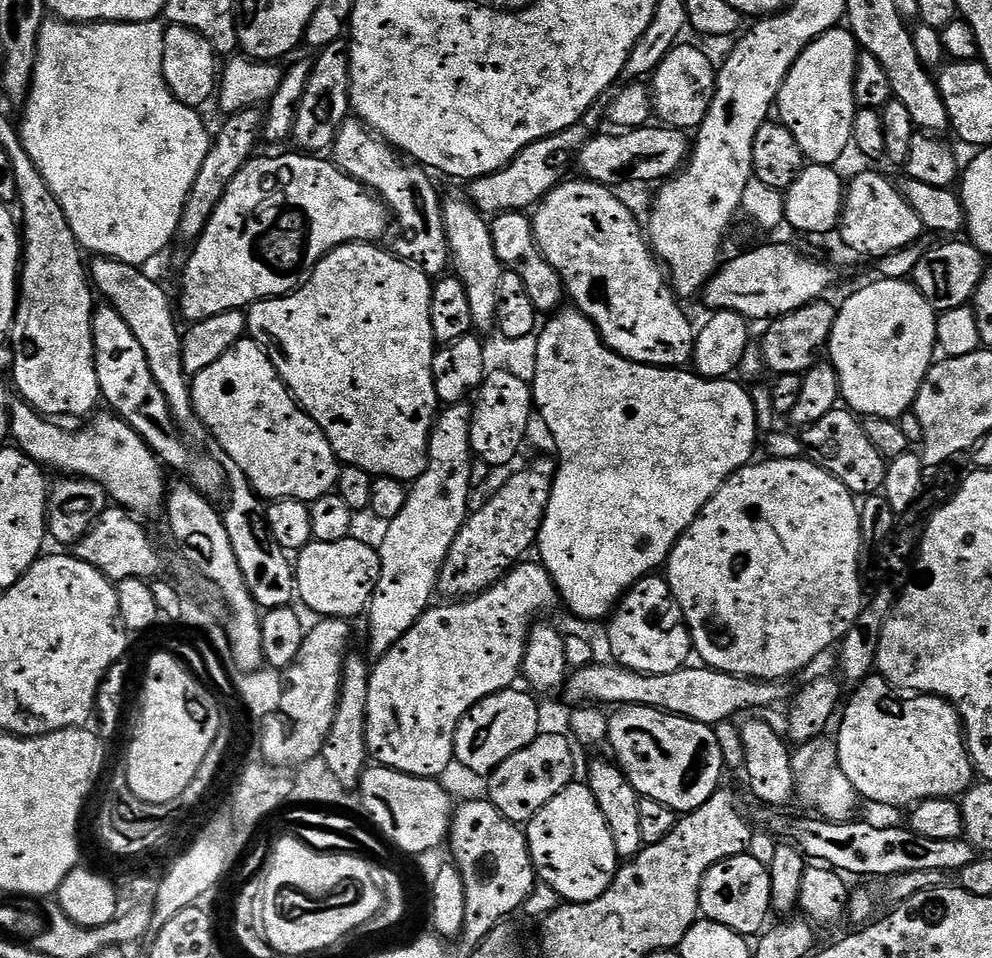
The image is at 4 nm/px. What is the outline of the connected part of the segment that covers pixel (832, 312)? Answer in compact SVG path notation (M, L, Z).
M827 299L813 300L812 303L802 306L785 316L775 317L767 325L764 332L764 341L758 344L763 367L772 374L806 374L815 367L821 359L822 353L828 347L828 339L836 321L837 305L827 304Z

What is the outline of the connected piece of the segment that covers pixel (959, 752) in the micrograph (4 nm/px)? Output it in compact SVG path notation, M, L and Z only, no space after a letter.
M879 674L866 677L851 695L843 705L842 715L839 717L840 733L835 733L834 739L842 774L850 778L857 797L864 799L865 796L866 799L873 800L876 804L885 804L888 808L907 809L930 798L963 797L972 787L972 757L968 755L963 723L952 703L943 700L941 696L927 694L912 694L905 698L893 691L888 681Z

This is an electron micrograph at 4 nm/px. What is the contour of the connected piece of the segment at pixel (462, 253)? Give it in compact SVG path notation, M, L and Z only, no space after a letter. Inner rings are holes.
M463 195L452 196L440 205L442 222L446 230L448 243L448 259L454 275L466 286L466 302L472 315L473 329L491 329L496 323L498 310L498 286L502 265L498 254L494 254L494 238L491 223L484 213L472 205L471 200ZM461 196L461 197L460 197Z

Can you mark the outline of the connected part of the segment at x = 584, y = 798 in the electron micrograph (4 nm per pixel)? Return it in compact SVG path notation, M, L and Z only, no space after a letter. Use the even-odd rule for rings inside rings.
M573 782L550 798L526 825L528 849L539 883L554 886L561 901L585 904L596 900L616 877L614 838L587 783Z

